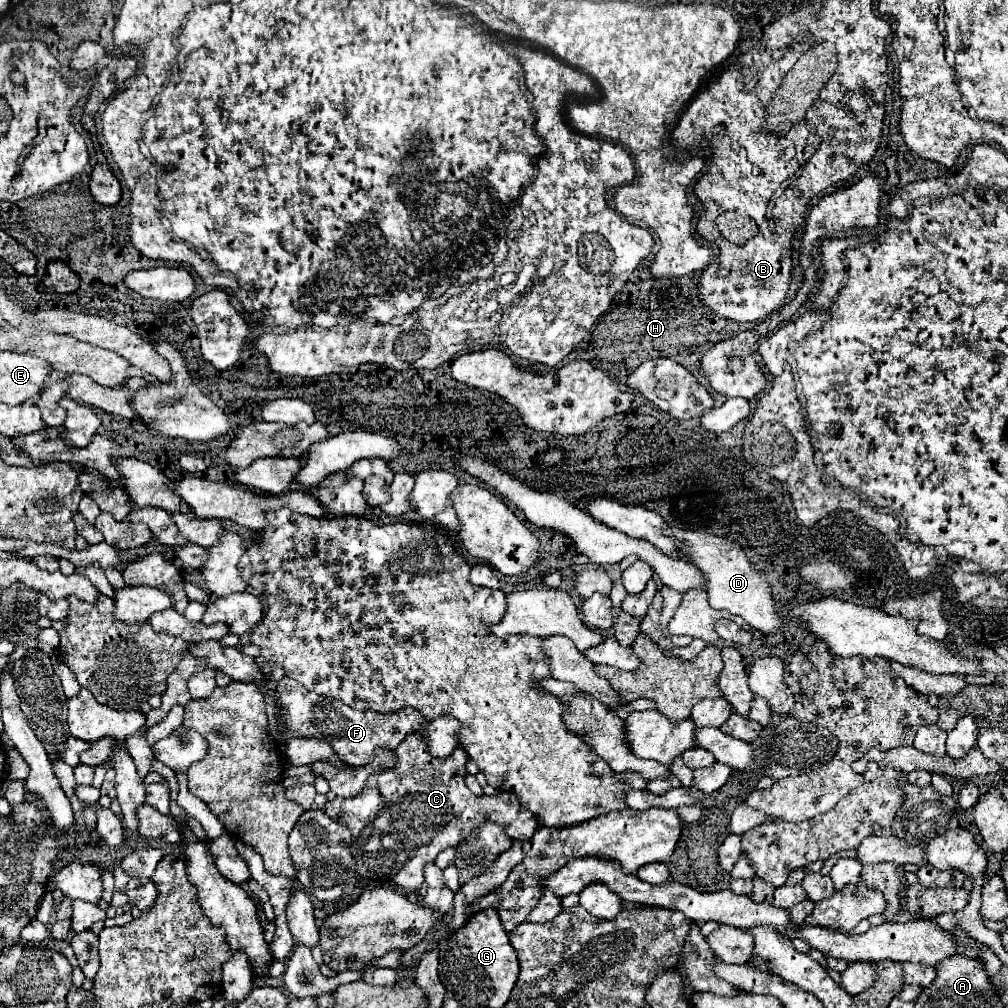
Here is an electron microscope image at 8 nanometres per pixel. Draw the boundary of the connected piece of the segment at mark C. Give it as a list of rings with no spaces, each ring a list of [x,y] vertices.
[[[413,732],[407,734],[399,748],[395,748],[395,756],[397,764],[391,770],[373,772],[357,796],[335,798],[325,804],[327,816],[343,822],[353,834],[353,858],[357,860],[359,876],[371,880],[391,880],[405,890],[419,890],[425,882],[425,864],[435,862],[441,850],[457,846],[485,822],[499,822],[513,840],[531,840],[539,828],[535,816],[519,804],[515,792],[499,792],[499,796],[475,796],[467,790],[463,782],[467,752],[463,748],[455,748],[455,754],[449,758],[435,758],[429,752],[427,740],[419,732]]]

